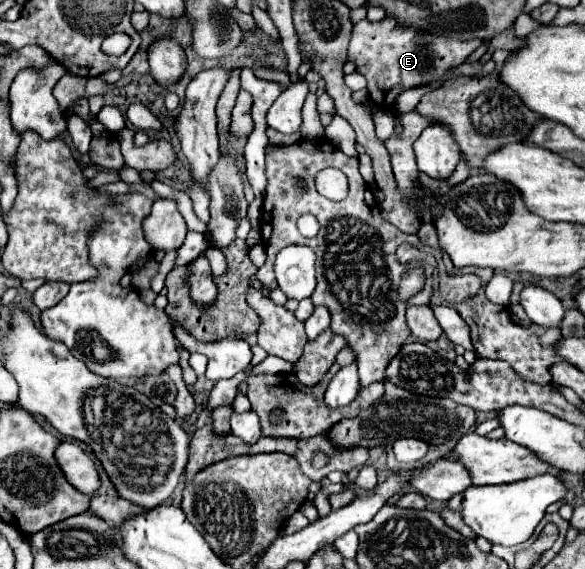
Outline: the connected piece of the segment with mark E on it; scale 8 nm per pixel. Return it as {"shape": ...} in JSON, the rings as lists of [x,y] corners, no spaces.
{"shape":[[[389,16],[373,23],[364,19],[353,26],[346,61],[352,61],[356,71],[368,79],[368,93],[374,105],[394,107],[402,91],[450,79],[450,71],[462,65],[482,43],[482,39],[442,39],[415,34],[415,30],[402,27]]]}

